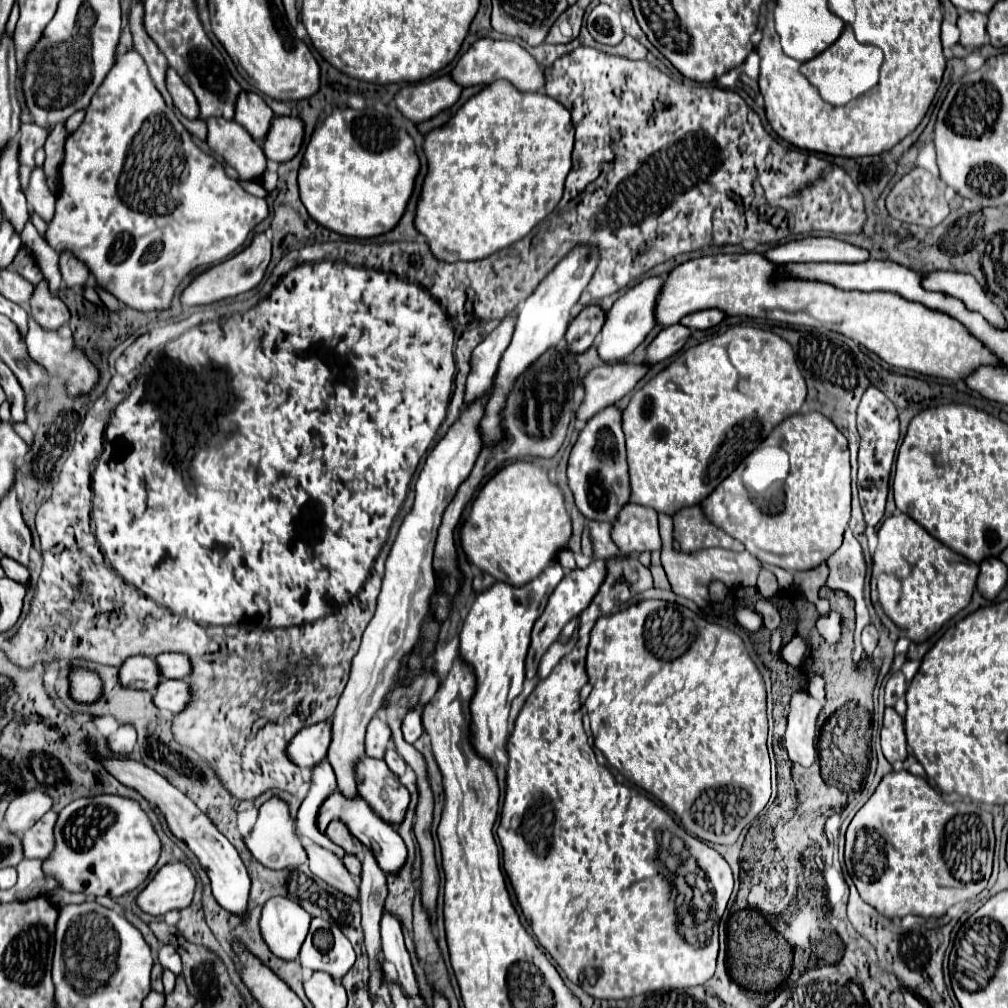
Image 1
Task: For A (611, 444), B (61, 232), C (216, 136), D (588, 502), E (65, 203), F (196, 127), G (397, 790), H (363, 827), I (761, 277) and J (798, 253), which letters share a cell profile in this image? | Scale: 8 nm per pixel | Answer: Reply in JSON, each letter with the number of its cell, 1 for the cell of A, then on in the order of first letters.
{"A":1,"B":2,"C":3,"D":1,"E":2,"F":4,"G":5,"H":6,"I":7,"J":8}

